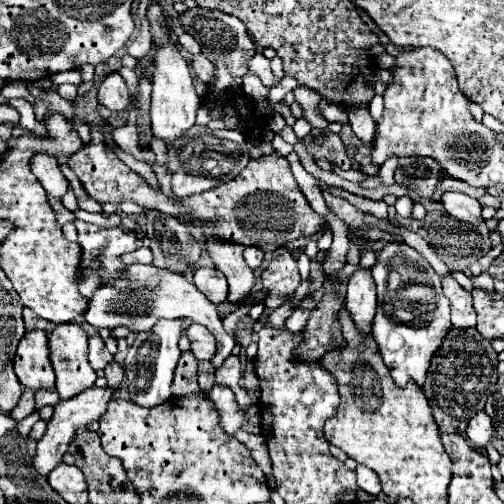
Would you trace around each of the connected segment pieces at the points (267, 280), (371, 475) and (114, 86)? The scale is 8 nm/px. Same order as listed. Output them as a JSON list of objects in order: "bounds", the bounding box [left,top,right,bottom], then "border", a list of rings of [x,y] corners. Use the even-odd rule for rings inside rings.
[{"bounds":[261,250,301,314],"border":[[[283,250],[269,262],[267,268],[261,270],[261,282],[267,290],[265,312],[271,314],[277,308],[277,304],[285,304],[289,294],[293,294],[301,284],[297,258],[289,250]]]},{"bounds":[357,466,381,496],"border":[[[357,466],[357,486],[361,488],[361,490],[365,490],[367,494],[373,494],[373,496],[377,496],[379,492],[381,492],[381,482],[379,482],[379,476],[371,470],[371,468],[367,468],[367,466]]]},{"bounds":[99,72,131,110],"border":[[[111,72],[99,86],[99,102],[109,108],[109,110],[125,110],[129,104],[131,104],[131,98],[129,98],[129,88],[125,84],[125,80],[117,74],[117,72]]]}]

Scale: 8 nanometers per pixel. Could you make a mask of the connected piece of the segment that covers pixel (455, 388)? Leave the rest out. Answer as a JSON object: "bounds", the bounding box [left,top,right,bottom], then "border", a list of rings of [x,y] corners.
{"bounds":[423,330,497,432],"border":[[[449,330],[443,346],[435,352],[427,370],[423,392],[431,404],[433,418],[441,432],[465,432],[467,422],[475,410],[485,406],[487,396],[495,390],[497,382],[497,352],[491,342],[475,330],[475,340],[467,338],[465,330]]]}

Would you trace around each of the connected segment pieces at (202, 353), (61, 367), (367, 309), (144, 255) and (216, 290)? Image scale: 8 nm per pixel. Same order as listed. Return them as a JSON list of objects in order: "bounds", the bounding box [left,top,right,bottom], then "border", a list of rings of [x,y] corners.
[{"bounds":[185,324,215,360],"border":[[[189,324],[185,336],[191,340],[191,352],[197,360],[211,360],[215,354],[215,338],[213,334],[201,324]]]},{"bounds":[49,324,95,400],"border":[[[57,324],[53,332],[49,332],[49,358],[57,376],[57,394],[67,400],[95,384],[95,370],[87,360],[87,332],[79,324]]]},{"bounds":[345,268,377,332],"border":[[[359,268],[349,276],[345,306],[351,312],[361,332],[371,332],[371,318],[375,316],[377,292],[371,276],[371,268]]]},{"bounds":[121,248,153,264],"border":[[[139,248],[139,250],[135,250],[135,252],[127,252],[127,254],[123,254],[121,256],[123,258],[123,262],[125,264],[133,264],[133,262],[141,262],[141,264],[149,264],[151,260],[153,260],[153,256],[151,256],[151,250],[149,248]]]},{"bounds":[193,268,227,304],"border":[[[197,268],[193,272],[193,282],[195,286],[215,304],[227,300],[227,280],[223,278],[223,272],[215,268]]]}]

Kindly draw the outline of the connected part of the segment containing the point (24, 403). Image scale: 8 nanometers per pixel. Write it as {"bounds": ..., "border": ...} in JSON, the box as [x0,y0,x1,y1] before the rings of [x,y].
{"bounds":[11,390,35,420],"border":[[[23,390],[23,394],[21,394],[21,398],[19,398],[19,402],[17,402],[17,406],[11,410],[11,416],[15,418],[15,420],[21,420],[21,418],[25,418],[27,414],[31,414],[35,410],[35,392],[33,390]]]}

